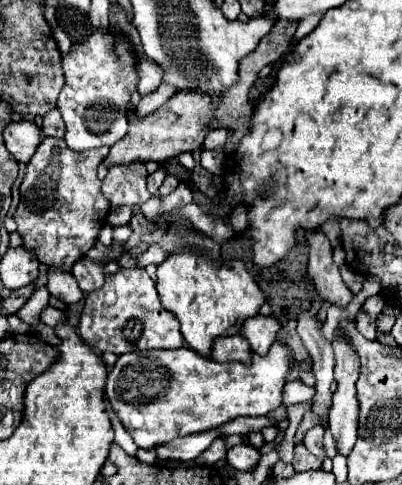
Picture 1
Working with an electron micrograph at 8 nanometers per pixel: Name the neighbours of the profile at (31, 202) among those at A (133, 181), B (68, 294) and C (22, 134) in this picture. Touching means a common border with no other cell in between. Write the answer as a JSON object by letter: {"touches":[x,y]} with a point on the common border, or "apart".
{"A":{"touches":[104,194]},"B":{"touches":[60,268]},"C":{"touches":[35,150]}}

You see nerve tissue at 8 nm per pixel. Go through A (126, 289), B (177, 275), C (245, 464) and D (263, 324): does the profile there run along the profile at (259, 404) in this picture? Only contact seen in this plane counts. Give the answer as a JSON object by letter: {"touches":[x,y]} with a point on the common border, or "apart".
{"A":{"touches":[151,349]},"B":{"touches":[196,353]},"C":"apart","D":{"touches":[268,350]}}

